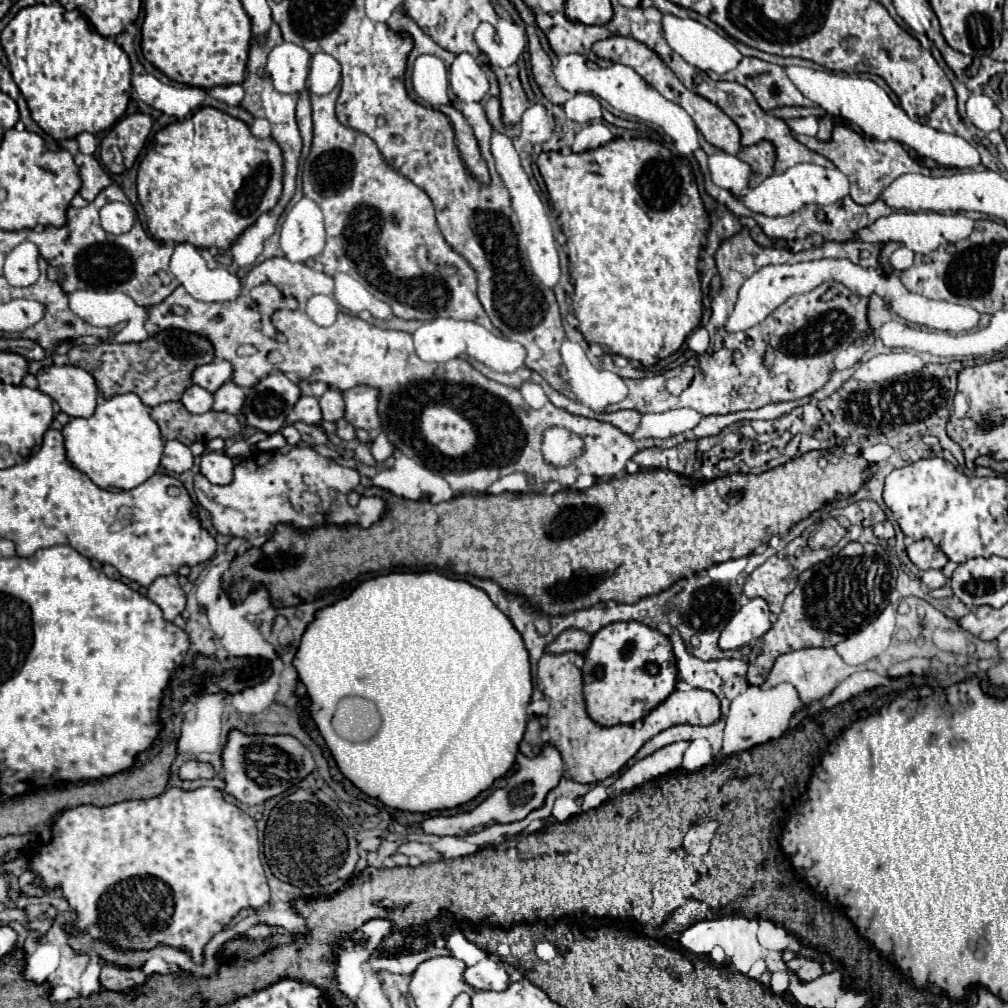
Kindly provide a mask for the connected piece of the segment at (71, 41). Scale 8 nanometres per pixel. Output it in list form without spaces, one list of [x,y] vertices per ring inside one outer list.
[[[36,4],[22,8],[2,30],[2,48],[8,58],[8,66],[14,82],[28,102],[34,122],[54,140],[74,138],[80,132],[96,134],[114,126],[114,122],[126,112],[132,84],[132,68],[126,52],[112,40],[100,36],[94,26],[78,12],[68,12],[60,4]]]

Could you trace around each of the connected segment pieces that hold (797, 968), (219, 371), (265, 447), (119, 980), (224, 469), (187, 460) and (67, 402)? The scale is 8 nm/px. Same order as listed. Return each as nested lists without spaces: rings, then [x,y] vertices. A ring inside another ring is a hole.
[[[806,956],[794,958],[792,962],[788,962],[788,966],[790,966],[790,970],[794,970],[800,976],[800,980],[814,980],[824,972],[820,962],[812,960],[812,958],[806,958]]]
[[[216,360],[212,364],[198,366],[192,374],[192,382],[206,388],[208,392],[216,392],[228,380],[232,380],[232,364],[228,364],[226,360]]]
[[[280,432],[269,435],[265,440],[258,442],[260,451],[277,451],[287,444],[286,439]]]
[[[104,964],[100,974],[100,984],[112,992],[130,992],[132,986],[140,986],[146,982],[146,974],[142,970],[128,970],[114,964]]]
[[[204,452],[200,462],[200,472],[212,482],[212,484],[230,484],[234,478],[234,464],[230,456],[224,456],[224,452]]]
[[[168,440],[164,446],[164,454],[162,454],[162,466],[168,472],[186,472],[192,468],[192,452],[188,446],[184,446],[178,440]]]
[[[48,366],[38,374],[38,388],[58,402],[68,416],[88,418],[94,414],[98,402],[96,382],[90,372],[78,366]]]

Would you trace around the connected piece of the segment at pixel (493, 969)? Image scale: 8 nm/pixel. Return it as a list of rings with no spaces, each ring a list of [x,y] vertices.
[[[484,958],[476,966],[464,970],[464,982],[474,990],[506,990],[508,974],[504,970],[504,962],[498,958]]]

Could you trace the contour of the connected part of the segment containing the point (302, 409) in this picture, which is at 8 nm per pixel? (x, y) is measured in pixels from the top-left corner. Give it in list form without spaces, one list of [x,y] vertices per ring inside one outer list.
[[[300,396],[298,404],[294,406],[294,412],[300,422],[310,424],[310,426],[320,426],[322,424],[322,412],[318,406],[318,398],[314,396]]]

